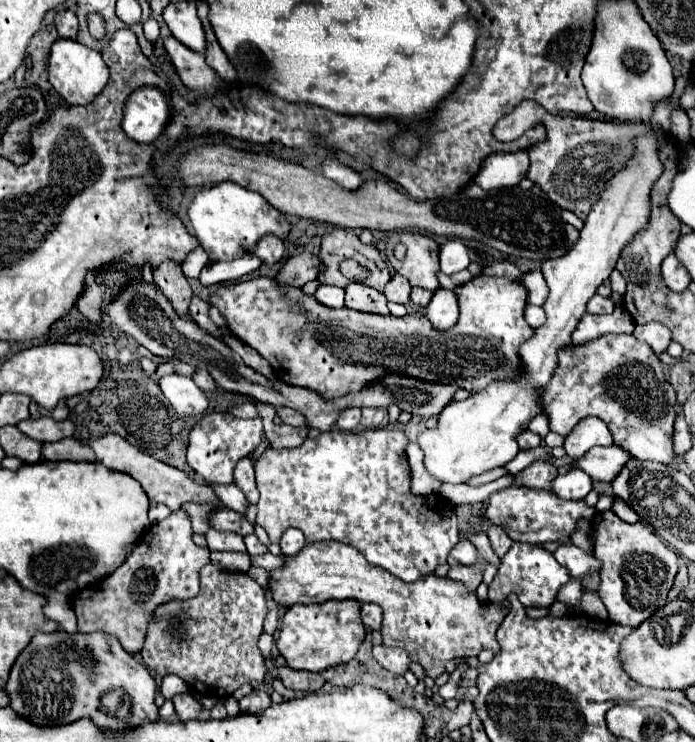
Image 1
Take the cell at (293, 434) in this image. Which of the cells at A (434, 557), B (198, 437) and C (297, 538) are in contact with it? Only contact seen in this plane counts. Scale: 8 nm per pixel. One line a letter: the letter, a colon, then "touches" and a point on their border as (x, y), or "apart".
A: touches (288, 447)
B: touches (262, 424)
C: apart

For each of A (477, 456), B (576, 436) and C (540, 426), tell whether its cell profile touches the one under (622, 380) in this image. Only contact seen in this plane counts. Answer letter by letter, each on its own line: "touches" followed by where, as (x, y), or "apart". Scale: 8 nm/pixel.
A: touches (552, 376)
B: touches (596, 417)
C: touches (548, 419)

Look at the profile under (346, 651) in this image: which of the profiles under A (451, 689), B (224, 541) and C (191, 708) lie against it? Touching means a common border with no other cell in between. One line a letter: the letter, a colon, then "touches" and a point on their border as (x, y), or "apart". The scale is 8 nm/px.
A: apart
B: apart
C: apart

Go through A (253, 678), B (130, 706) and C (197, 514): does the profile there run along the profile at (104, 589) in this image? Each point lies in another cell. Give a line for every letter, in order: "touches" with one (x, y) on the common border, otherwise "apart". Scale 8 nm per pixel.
A: touches (171, 601)
B: touches (113, 636)
C: touches (191, 525)

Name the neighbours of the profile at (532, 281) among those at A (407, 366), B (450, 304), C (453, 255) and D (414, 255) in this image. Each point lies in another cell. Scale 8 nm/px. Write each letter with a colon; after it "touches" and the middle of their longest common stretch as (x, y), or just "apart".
A: touches (526, 290)
B: apart
C: apart
D: apart

